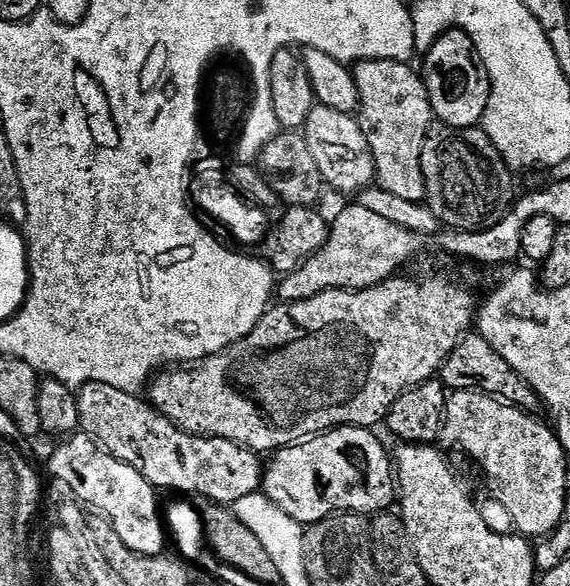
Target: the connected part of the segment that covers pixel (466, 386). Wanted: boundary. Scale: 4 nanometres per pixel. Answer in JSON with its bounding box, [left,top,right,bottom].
[438,332,542,412]

